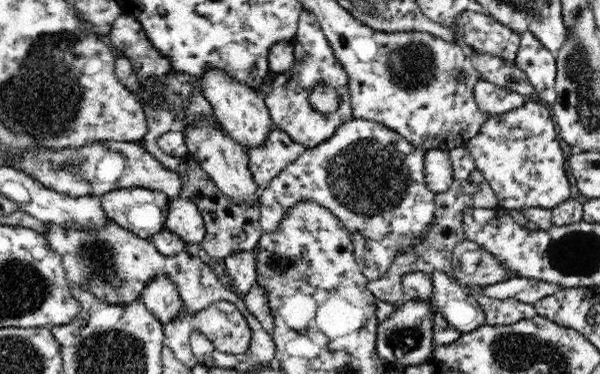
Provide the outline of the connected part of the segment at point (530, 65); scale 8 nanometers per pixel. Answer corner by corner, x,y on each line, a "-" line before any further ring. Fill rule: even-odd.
524,31
519,36
520,49
516,53
514,64
530,80
537,99
551,107
557,95
556,57
534,37
531,31

